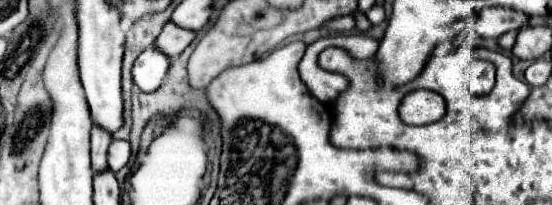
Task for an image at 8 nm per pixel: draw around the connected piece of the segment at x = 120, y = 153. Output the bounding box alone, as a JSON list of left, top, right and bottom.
[108,140,130,172]

